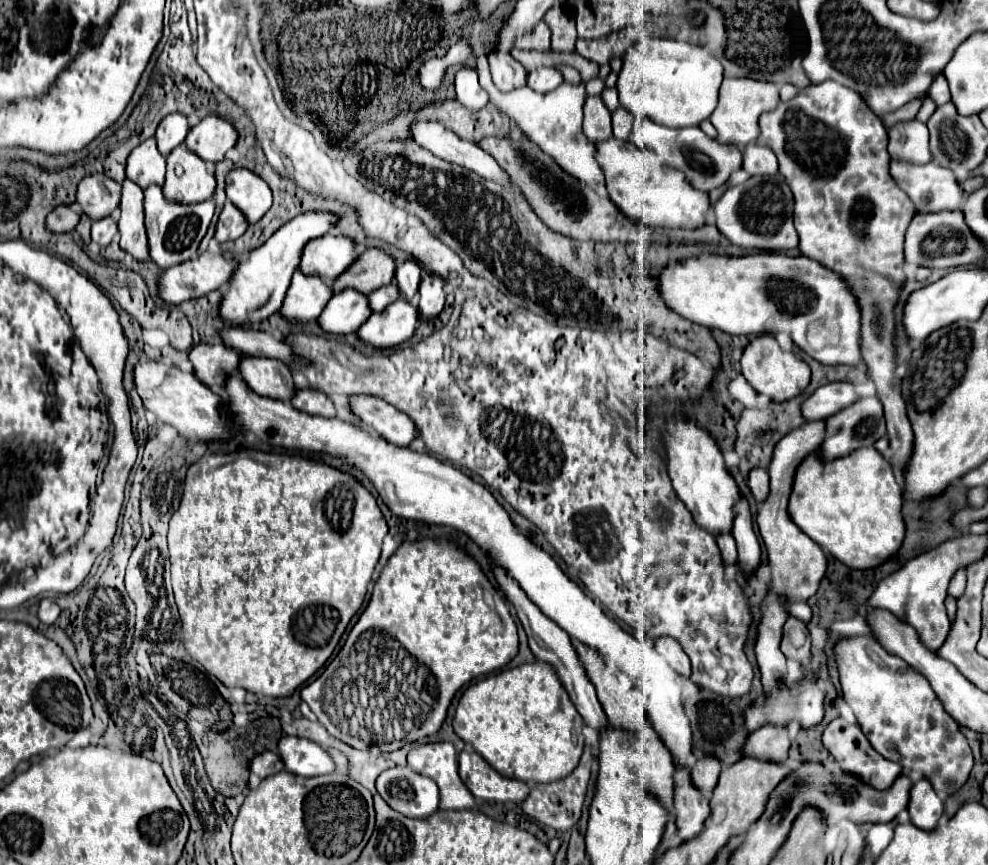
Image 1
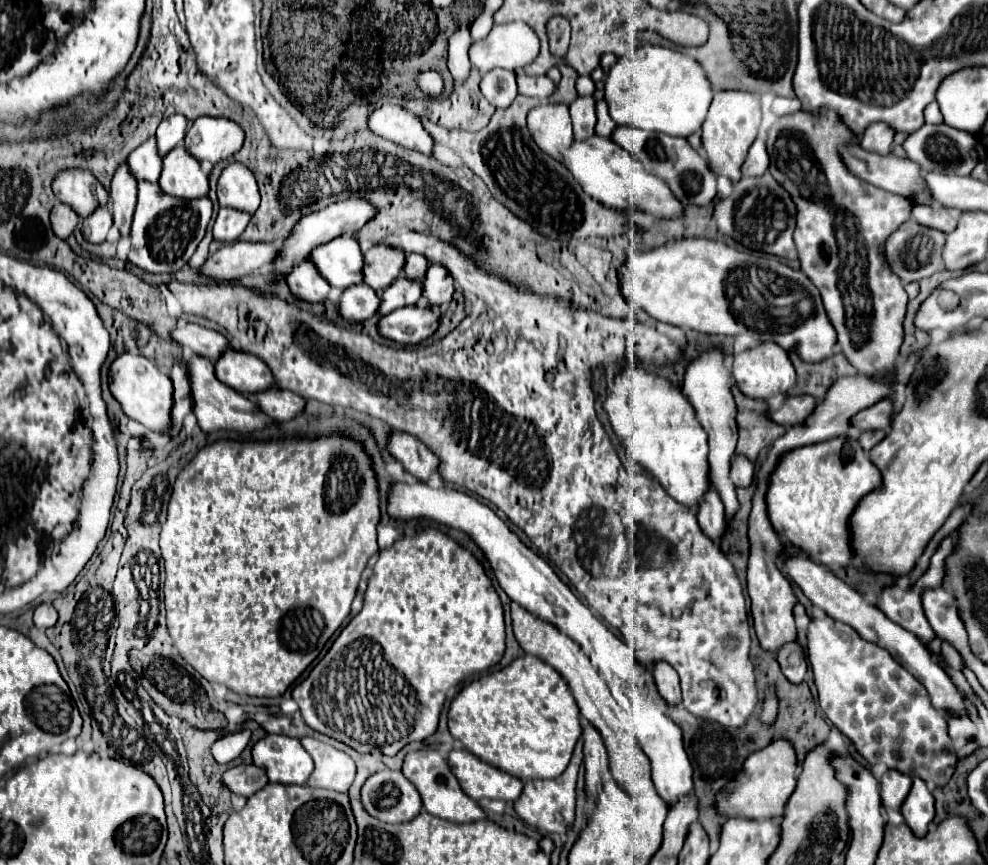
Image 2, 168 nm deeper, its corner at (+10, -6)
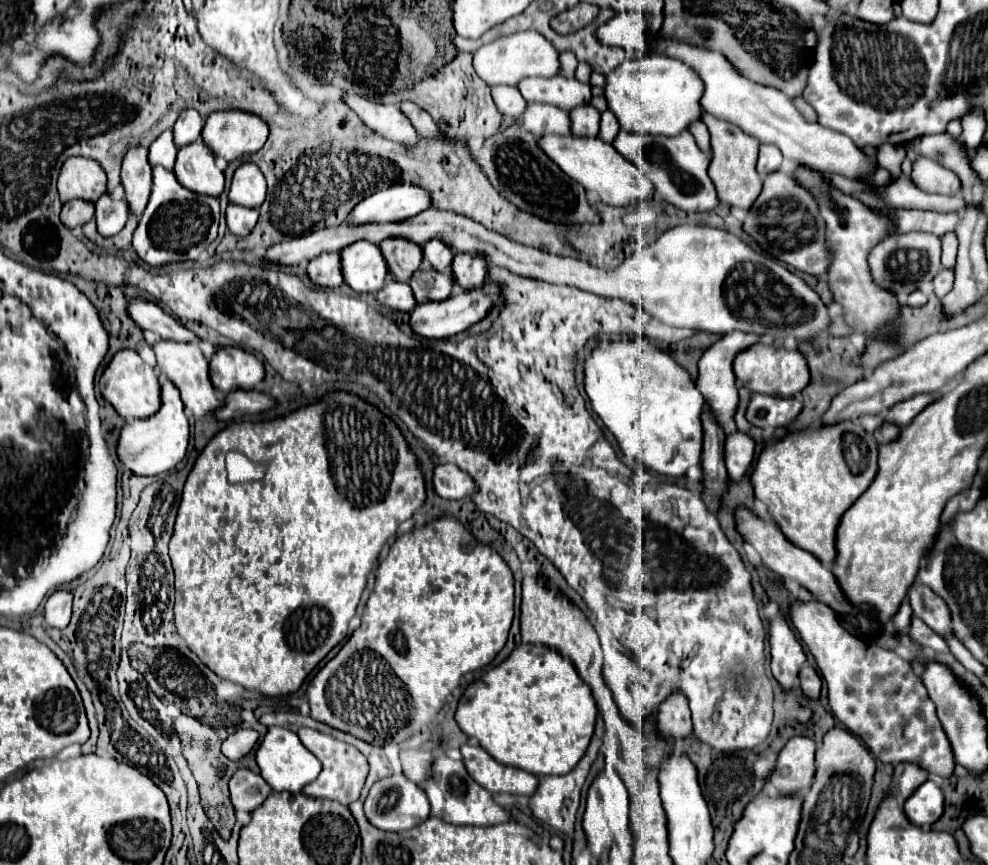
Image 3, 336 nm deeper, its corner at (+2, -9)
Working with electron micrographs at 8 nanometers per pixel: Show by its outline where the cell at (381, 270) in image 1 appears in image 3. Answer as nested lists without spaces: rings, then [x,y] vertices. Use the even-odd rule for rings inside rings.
[[[389,237],[381,241],[381,251],[389,265],[389,273],[397,281],[409,283],[413,273],[419,269],[423,261],[423,247],[401,237]]]

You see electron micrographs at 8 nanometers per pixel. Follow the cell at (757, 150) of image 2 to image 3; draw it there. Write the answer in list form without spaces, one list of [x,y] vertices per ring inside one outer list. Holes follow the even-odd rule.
[[[761,145],[759,147],[757,169],[761,171],[761,175],[777,171],[779,165],[781,165],[781,161],[783,161],[783,155],[781,155],[781,151],[775,145]]]

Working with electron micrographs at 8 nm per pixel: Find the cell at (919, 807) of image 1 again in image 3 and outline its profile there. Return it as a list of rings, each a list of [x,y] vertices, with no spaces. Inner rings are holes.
[[[929,779],[925,781],[907,801],[905,801],[905,815],[911,823],[919,827],[927,827],[935,823],[943,813],[943,793],[941,789]]]

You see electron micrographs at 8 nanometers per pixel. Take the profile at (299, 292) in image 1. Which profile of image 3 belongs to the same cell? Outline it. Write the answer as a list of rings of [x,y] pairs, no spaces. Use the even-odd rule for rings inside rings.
[[[321,253],[309,261],[307,273],[311,281],[319,287],[339,287],[341,277],[341,253]]]

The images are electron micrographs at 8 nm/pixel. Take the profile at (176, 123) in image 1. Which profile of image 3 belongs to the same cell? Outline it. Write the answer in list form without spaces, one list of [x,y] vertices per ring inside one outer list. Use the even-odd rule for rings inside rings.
[[[185,109],[175,127],[173,127],[173,133],[175,133],[175,143],[177,147],[183,147],[183,145],[189,145],[193,141],[197,141],[201,137],[201,129],[203,129],[203,117],[195,111],[195,109]]]

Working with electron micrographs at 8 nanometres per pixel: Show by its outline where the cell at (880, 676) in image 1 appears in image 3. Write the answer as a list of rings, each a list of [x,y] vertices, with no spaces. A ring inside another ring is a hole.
[[[813,599],[813,601],[795,601],[789,609],[789,617],[793,627],[797,629],[803,643],[809,647],[811,655],[815,657],[815,663],[827,683],[829,691],[829,705],[835,713],[835,717],[861,741],[867,745],[867,749],[881,759],[883,763],[903,763],[911,761],[921,765],[931,775],[951,777],[953,775],[953,751],[949,747],[947,735],[943,733],[943,727],[935,715],[935,705],[927,695],[925,685],[921,683],[919,675],[913,671],[913,667],[897,657],[895,651],[881,649],[873,641],[865,641],[859,637],[853,637],[845,629],[841,629],[835,613],[829,609],[829,605]]]

